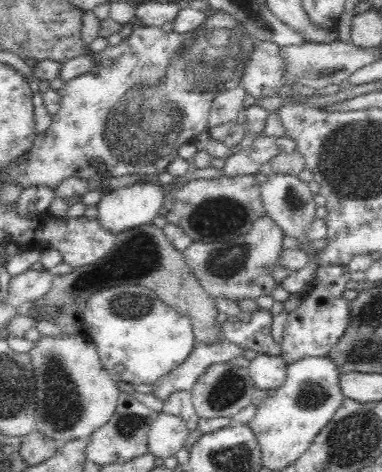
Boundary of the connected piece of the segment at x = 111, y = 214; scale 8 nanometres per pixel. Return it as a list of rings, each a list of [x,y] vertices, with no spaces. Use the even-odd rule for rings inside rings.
[[[136,182],[105,193],[98,203],[98,220],[114,235],[152,224],[164,203],[160,182]]]

